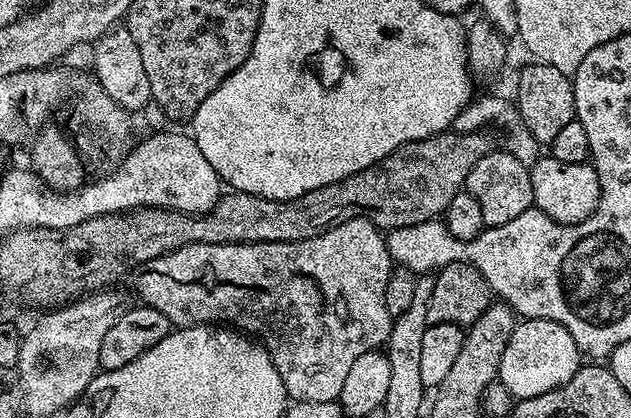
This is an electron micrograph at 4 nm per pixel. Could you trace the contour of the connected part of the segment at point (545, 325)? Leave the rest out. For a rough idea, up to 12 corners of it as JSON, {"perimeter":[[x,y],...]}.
{"perimeter":[[521,318],[498,379],[517,400],[561,387],[582,353],[554,321]]}

